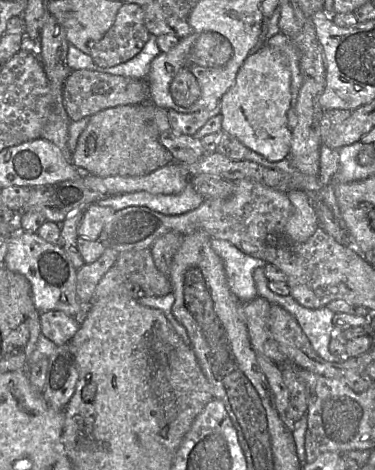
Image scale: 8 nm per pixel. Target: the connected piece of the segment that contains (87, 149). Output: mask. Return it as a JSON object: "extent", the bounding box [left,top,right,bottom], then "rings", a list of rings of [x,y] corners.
{"extent":[70,104,174,177],"rings":[[[136,104],[105,109],[90,116],[70,161],[89,174],[106,177],[146,175],[174,160],[159,141],[157,128],[150,121],[150,110],[144,104]]]}

